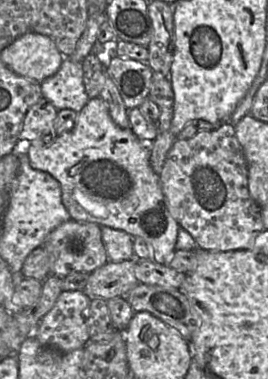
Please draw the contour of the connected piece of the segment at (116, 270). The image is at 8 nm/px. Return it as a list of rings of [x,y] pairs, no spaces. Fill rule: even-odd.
[[[136,259],[121,262],[108,261],[89,274],[83,292],[91,299],[110,300],[125,296],[138,284],[135,277]]]

